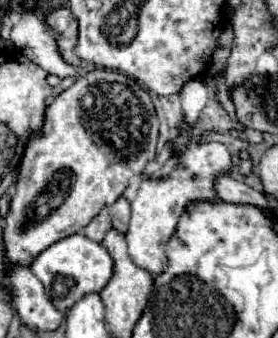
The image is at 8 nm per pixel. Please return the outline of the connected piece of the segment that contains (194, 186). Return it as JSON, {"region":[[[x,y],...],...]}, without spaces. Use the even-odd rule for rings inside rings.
{"region":[[[208,141],[188,147],[186,153],[182,155],[180,165],[166,179],[144,177],[136,199],[132,201],[132,219],[126,231],[128,255],[132,257],[132,261],[138,267],[150,271],[152,275],[160,275],[166,269],[166,243],[176,233],[178,219],[182,217],[182,213],[186,213],[188,203],[218,201],[214,181],[220,175],[230,175],[230,171],[232,171],[232,157],[228,149],[222,143]]]}

